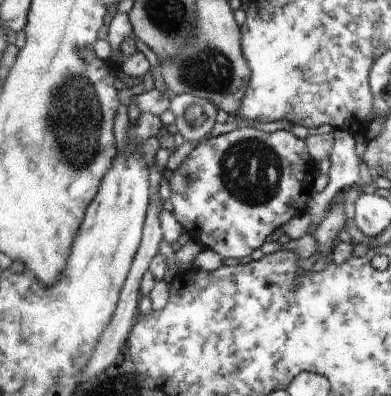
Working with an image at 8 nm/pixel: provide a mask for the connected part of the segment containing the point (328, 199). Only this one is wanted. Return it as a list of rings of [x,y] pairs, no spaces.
[[[332,131],[334,135],[334,147],[329,157],[329,180],[323,191],[317,193],[308,203],[308,213],[311,217],[320,217],[329,209],[345,190],[357,185],[360,188],[360,155],[356,154],[356,141],[346,131]]]

